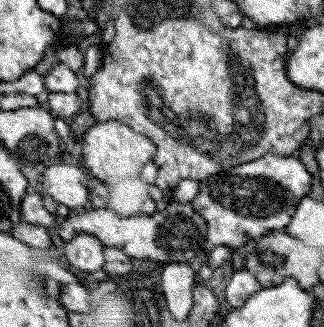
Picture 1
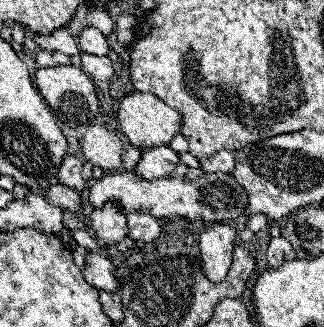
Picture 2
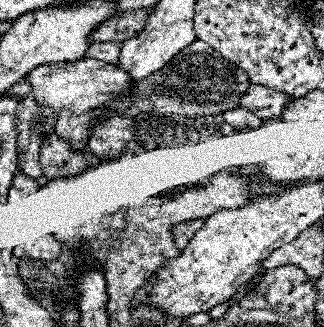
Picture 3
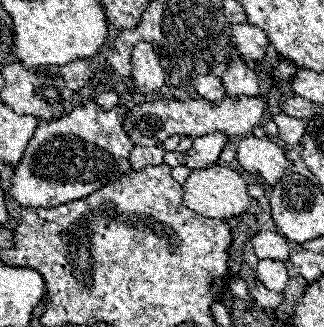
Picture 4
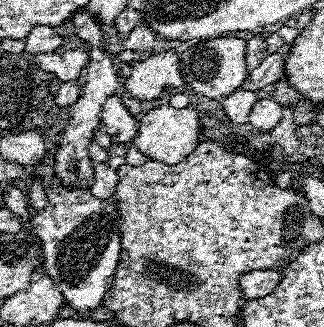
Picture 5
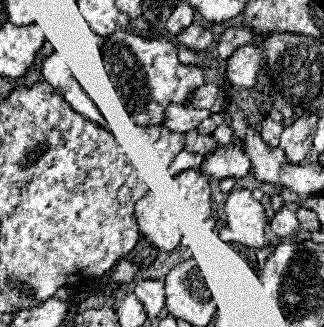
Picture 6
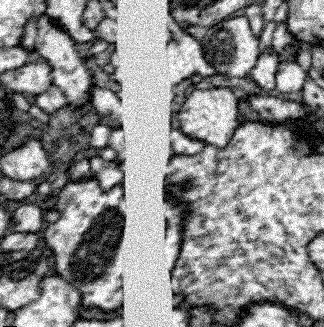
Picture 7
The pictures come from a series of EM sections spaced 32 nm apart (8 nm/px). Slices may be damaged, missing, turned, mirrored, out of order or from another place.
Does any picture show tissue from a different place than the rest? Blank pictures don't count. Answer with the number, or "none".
3

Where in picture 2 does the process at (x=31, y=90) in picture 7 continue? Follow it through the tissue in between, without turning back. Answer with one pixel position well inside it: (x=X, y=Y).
(x=109, y=223)

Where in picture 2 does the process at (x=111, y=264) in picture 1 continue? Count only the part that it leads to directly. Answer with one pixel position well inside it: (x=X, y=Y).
(x=142, y=228)

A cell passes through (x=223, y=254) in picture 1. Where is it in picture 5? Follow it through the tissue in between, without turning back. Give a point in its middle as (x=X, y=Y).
(x=38, y=198)

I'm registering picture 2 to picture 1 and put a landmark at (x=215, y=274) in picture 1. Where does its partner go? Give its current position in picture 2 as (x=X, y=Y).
(x=258, y=236)

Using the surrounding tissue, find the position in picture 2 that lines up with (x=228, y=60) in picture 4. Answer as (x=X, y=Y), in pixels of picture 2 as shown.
(x=118, y=253)

